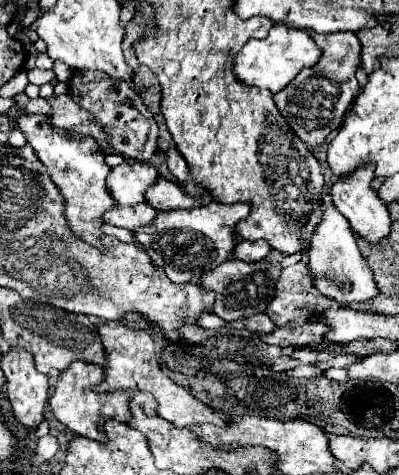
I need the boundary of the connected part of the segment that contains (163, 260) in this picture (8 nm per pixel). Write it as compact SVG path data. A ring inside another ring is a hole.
M210 201L194 209L176 209L158 213L154 223L138 227L134 231L136 243L146 249L152 263L166 269L166 275L174 283L200 283L202 275L216 269L224 261L234 257L238 237L234 235L236 225L250 215L250 203L218 203Z

